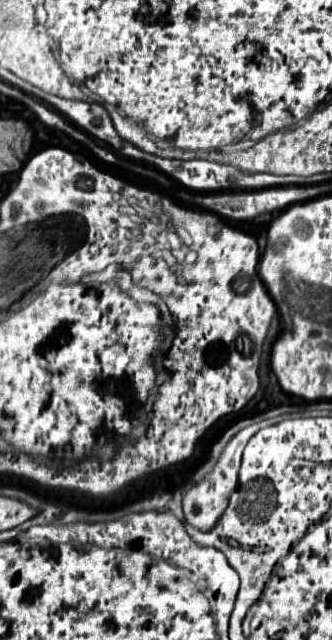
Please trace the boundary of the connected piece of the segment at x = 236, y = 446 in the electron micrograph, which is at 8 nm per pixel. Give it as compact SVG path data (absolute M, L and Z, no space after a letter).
M266 419L266 421L260 421L260 423L254 423L246 429L242 429L224 449L222 457L218 459L218 465L214 467L214 471L202 481L198 483L194 489L190 489L184 497L184 515L186 515L186 521L196 527L196 529L202 529L202 531L210 531L214 529L214 525L220 521L222 513L226 511L226 501L230 499L230 493L236 489L238 485L238 469L240 469L240 461L242 461L242 453L244 453L244 447L246 443L250 441L250 437L254 433L258 433L262 427L270 425L272 419Z

